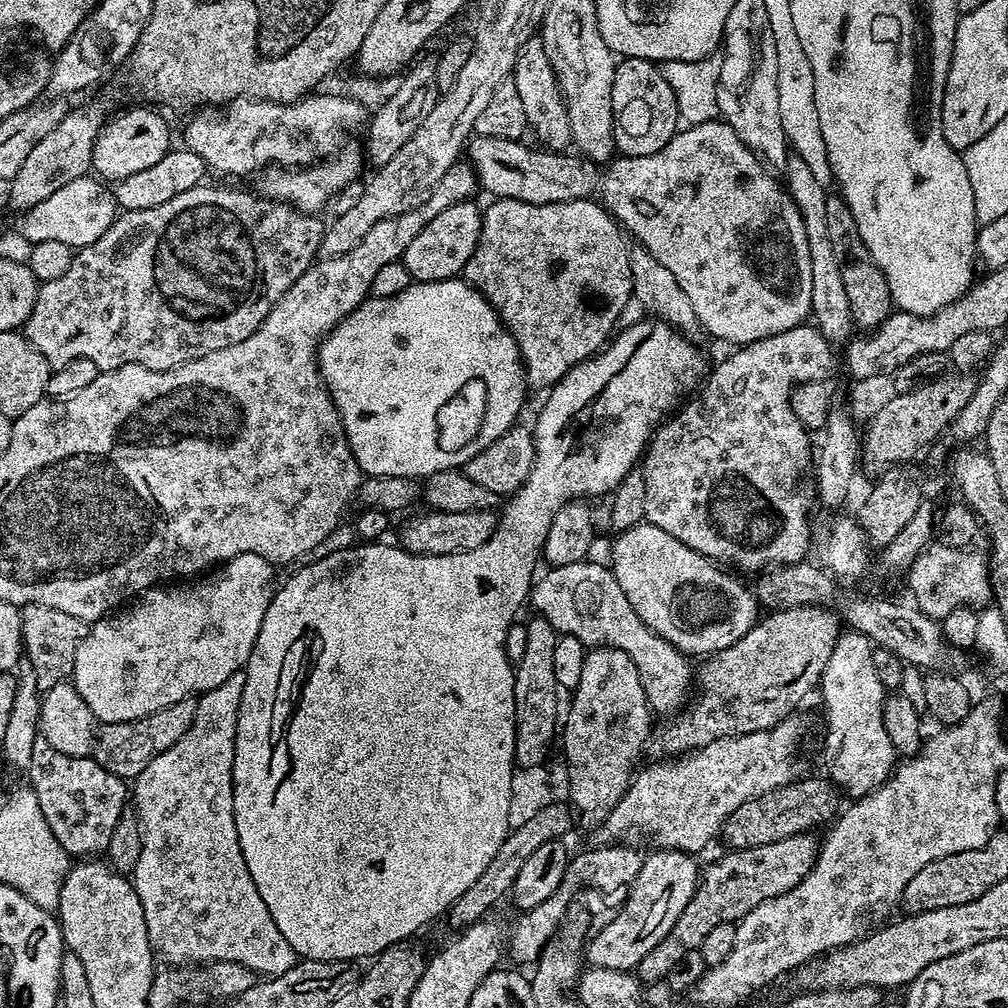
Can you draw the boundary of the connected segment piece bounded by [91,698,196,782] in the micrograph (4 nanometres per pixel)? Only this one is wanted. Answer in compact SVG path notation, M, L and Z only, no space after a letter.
M189 698L137 720L100 724L96 740L92 743L91 759L96 760L98 766L110 770L110 774L114 774L119 780L135 781L136 776L142 774L146 766L150 766L154 757L162 754L162 750L170 750L170 746L174 746L174 742L178 742L178 738L182 738L182 734L190 730L190 722L194 722L195 713L196 700Z

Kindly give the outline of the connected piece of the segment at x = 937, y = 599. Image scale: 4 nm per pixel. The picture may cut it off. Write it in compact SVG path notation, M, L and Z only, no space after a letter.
M933 542L907 569L908 588L913 596L911 599L931 620L943 621L944 616L955 608L967 606L979 609L993 599L989 557L972 550L968 546L951 548L949 544Z

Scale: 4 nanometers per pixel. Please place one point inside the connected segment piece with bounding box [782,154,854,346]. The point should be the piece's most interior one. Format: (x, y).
(831, 314)

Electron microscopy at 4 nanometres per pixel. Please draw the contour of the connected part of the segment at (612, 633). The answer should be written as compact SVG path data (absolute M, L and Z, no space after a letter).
M584 559L573 565L549 567L544 577L533 583L530 593L530 608L541 616L561 636L573 636L582 642L585 649L598 647L617 648L630 654L630 662L638 666L640 681L653 713L668 712L694 684L694 664L673 644L666 642L634 614L630 598L622 594L611 567L594 565Z

